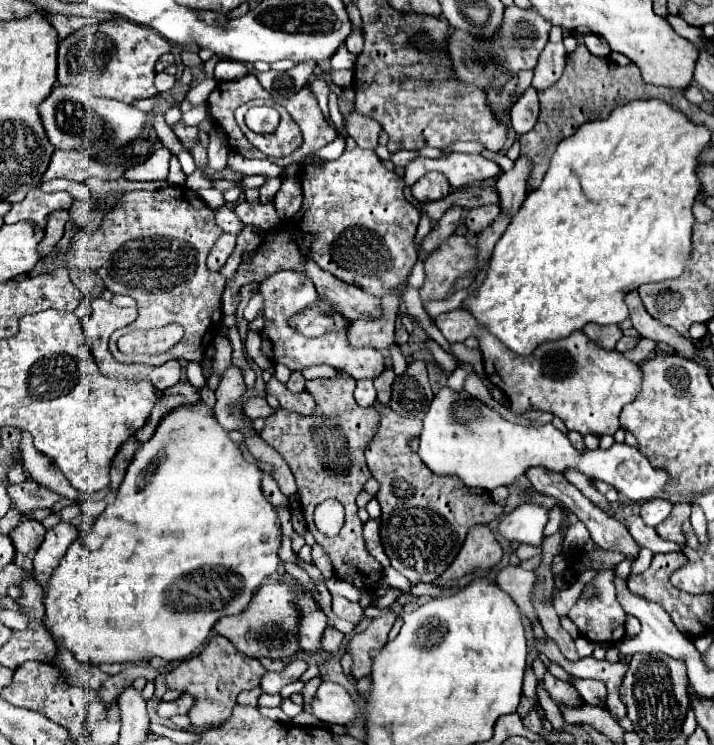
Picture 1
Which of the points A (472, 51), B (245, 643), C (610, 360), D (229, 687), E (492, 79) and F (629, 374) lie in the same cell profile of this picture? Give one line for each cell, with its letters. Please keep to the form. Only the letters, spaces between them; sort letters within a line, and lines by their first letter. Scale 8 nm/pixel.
A E
B
C F
D

